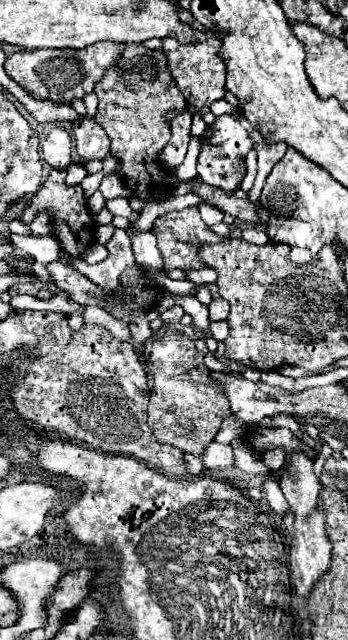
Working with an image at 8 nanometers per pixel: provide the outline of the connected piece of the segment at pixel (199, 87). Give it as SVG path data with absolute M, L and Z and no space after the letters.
M195 33L197 41L182 45L170 42L170 38L162 40L162 51L167 55L169 69L181 93L185 95L191 107L209 107L213 101L225 95L225 61L219 53L215 53L215 37L205 37L205 33Z

